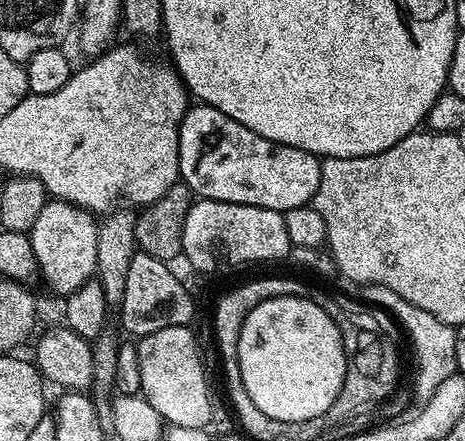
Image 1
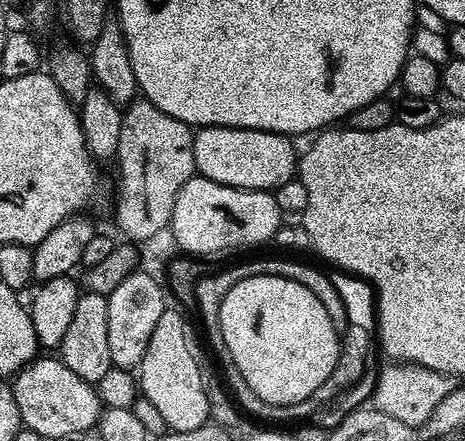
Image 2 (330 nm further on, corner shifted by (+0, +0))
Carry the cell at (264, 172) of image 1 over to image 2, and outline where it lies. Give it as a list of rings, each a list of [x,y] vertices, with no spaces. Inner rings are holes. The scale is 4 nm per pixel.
[[[257,128],[195,129],[194,162],[196,171],[207,180],[231,188],[275,190],[298,172],[298,148],[283,132],[267,132]],[[297,156],[297,160],[296,160]]]

